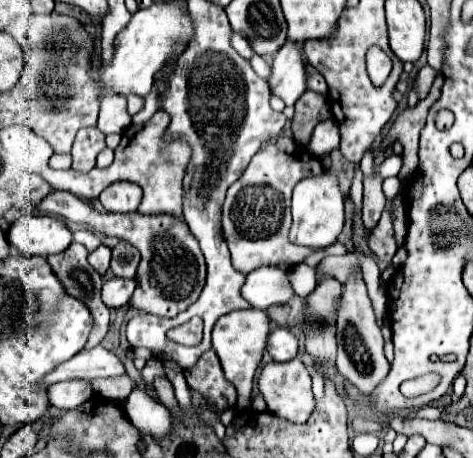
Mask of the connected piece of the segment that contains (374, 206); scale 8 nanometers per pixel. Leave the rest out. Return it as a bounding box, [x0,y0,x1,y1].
[363,176,385,230]

